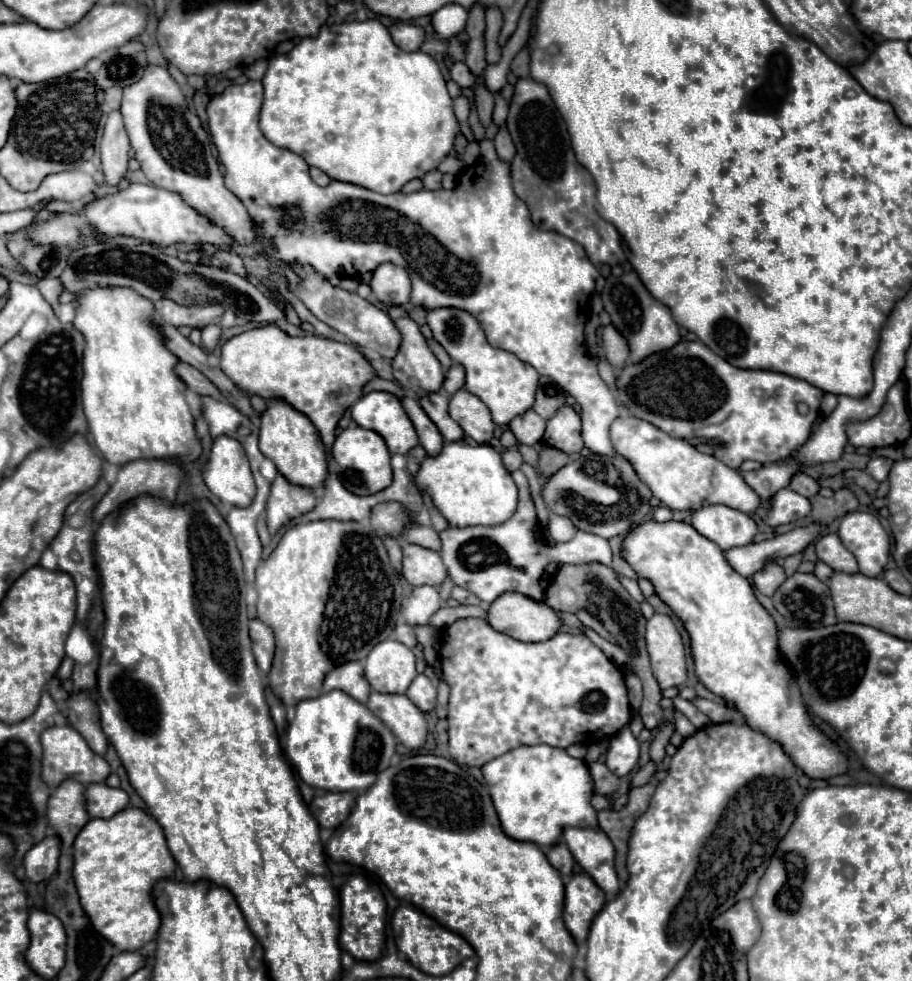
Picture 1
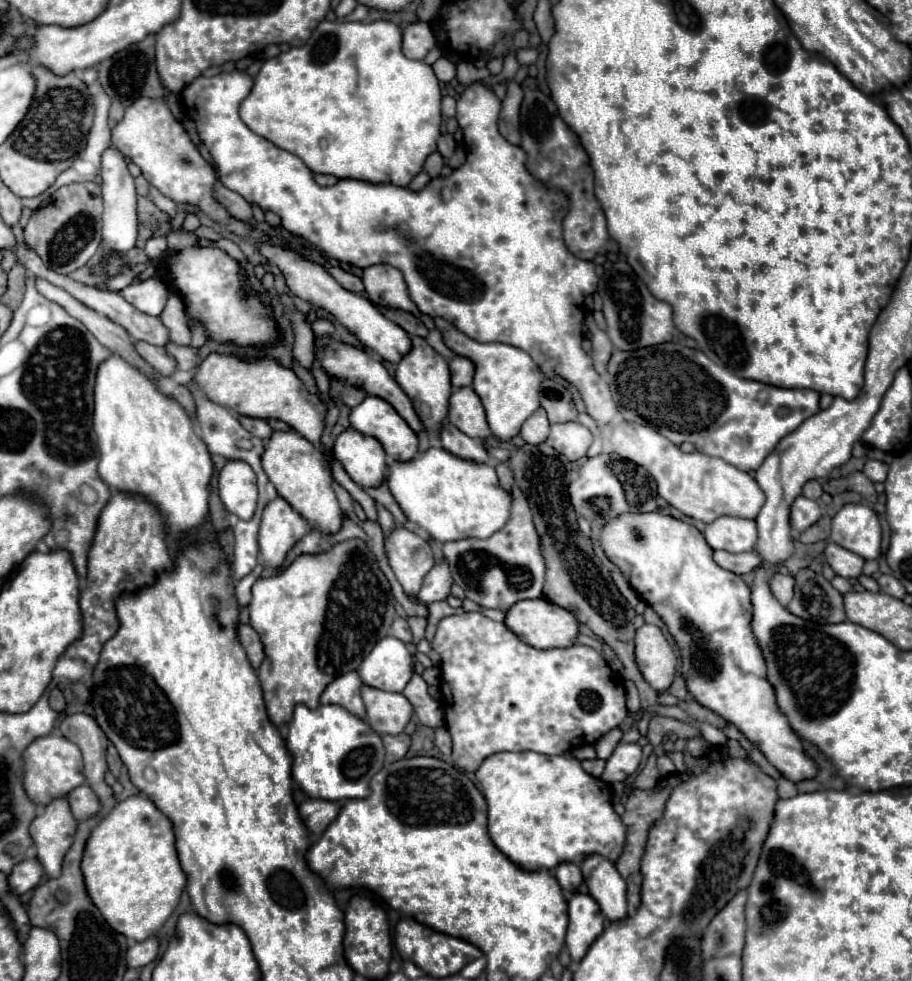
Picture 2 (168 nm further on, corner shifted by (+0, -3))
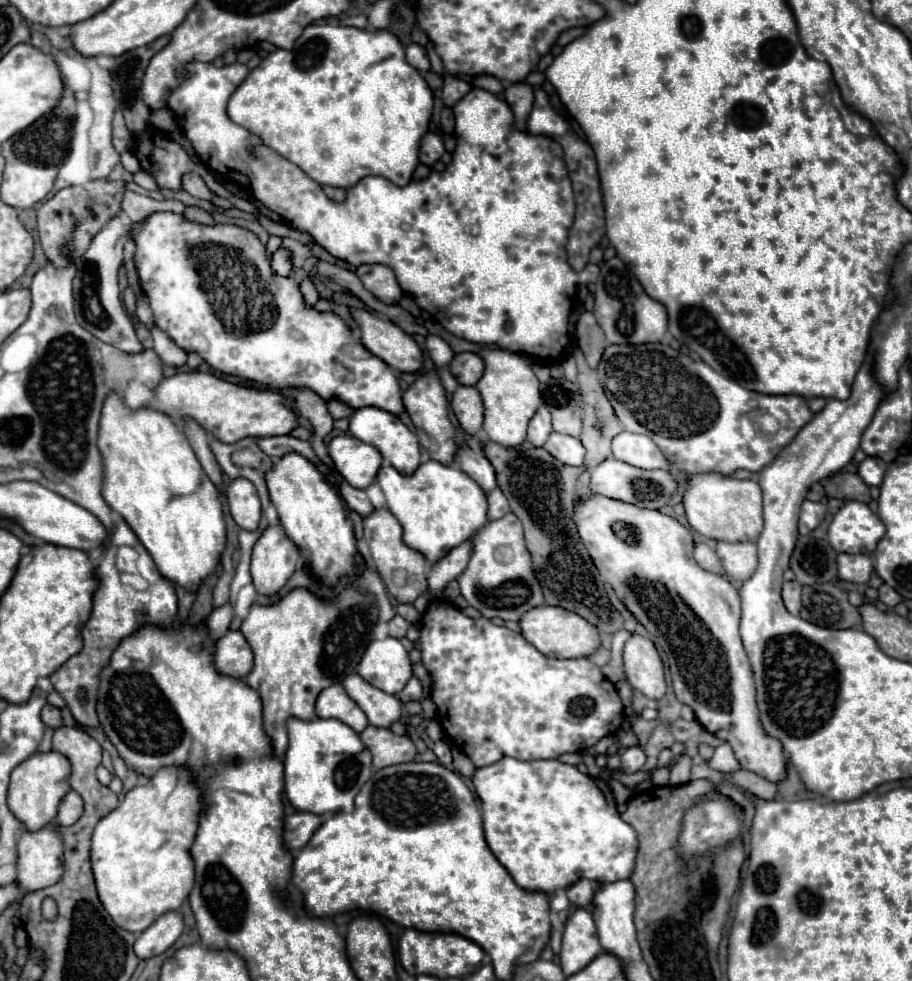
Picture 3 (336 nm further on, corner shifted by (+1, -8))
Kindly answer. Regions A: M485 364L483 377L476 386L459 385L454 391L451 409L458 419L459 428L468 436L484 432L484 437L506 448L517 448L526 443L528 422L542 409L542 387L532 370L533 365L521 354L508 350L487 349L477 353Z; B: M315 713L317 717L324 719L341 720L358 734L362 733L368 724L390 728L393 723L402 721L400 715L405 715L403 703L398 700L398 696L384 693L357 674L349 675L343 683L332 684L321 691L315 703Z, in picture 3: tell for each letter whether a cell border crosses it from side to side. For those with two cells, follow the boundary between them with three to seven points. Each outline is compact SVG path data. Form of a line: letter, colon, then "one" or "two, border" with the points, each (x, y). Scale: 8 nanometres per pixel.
A: two, border (475, 386), (483, 407), (482, 430)
B: two, border (342, 683), (345, 692), (361, 709), (369, 723)

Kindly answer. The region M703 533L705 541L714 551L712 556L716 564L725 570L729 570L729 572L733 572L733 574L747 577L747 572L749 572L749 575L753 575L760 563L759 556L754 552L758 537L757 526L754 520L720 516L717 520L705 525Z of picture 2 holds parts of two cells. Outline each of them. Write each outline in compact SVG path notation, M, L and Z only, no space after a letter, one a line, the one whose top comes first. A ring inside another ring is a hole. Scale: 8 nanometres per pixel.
M720 516L703 528L704 538L709 547L725 550L732 554L754 551L758 531L754 520Z
M715 550L712 556L715 563L721 568L745 577L748 576L747 572L749 572L749 575L753 575L760 563L759 556L754 551L732 554L725 550Z

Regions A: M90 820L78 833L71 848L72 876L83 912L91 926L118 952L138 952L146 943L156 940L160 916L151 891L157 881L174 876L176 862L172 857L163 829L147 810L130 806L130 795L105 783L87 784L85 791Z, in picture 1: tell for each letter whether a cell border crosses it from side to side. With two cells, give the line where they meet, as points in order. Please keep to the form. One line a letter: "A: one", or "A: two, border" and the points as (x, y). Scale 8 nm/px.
A: two, border (129, 806), (108, 819), (90, 818)

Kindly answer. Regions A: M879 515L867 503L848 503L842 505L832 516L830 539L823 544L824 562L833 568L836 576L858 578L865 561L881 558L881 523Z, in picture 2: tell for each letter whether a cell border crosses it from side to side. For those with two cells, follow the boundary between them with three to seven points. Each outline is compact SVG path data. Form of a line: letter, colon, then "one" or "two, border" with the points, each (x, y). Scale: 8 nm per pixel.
A: two, border (829, 540), (838, 543), (845, 549), (858, 553), (866, 560)

